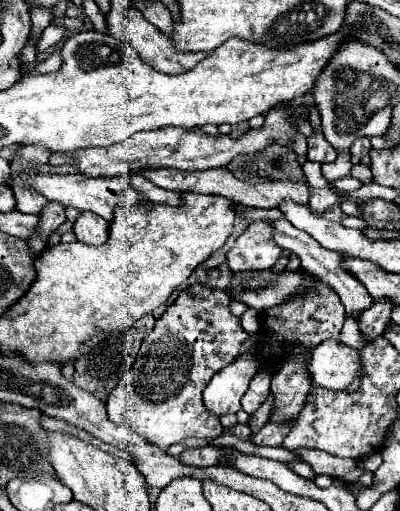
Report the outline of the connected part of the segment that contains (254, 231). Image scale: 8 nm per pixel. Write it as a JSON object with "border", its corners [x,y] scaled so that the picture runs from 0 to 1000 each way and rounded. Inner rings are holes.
{"border":[[[635,432],[590,468],[585,483],[565,495],[570,523],[580,530],[660,530],[680,526],[705,503],[705,483],[680,464],[680,436]]]}

